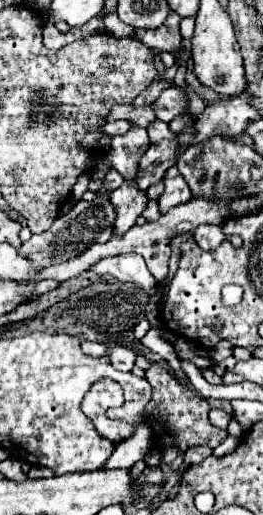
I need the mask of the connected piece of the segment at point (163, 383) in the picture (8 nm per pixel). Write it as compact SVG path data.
M152 364L152 368L146 370L146 380L150 382L154 394L152 394L150 404L146 406L146 414L142 422L154 430L152 442L162 452L162 464L170 464L172 460L176 460L176 456L184 454L190 446L204 444L204 446L216 448L228 436L226 430L210 424L208 400L196 394L190 384L182 384L180 380L176 380L176 376L170 370L158 364Z

